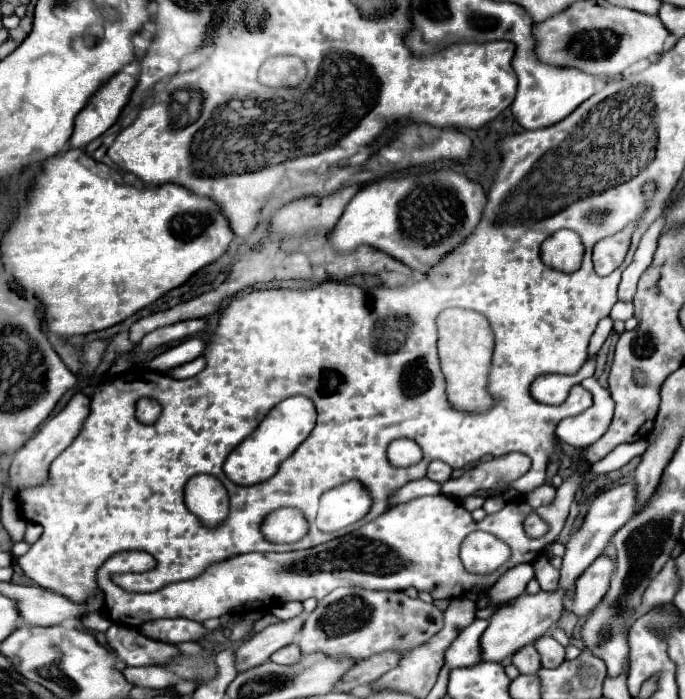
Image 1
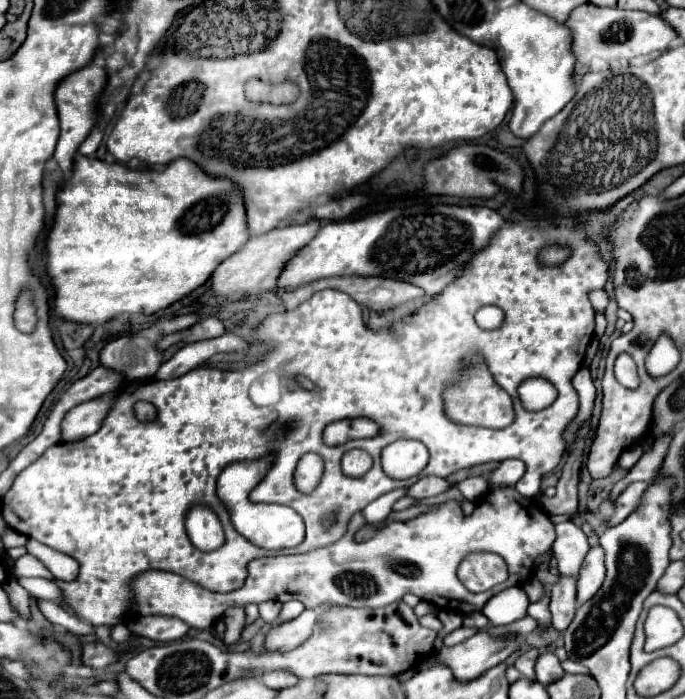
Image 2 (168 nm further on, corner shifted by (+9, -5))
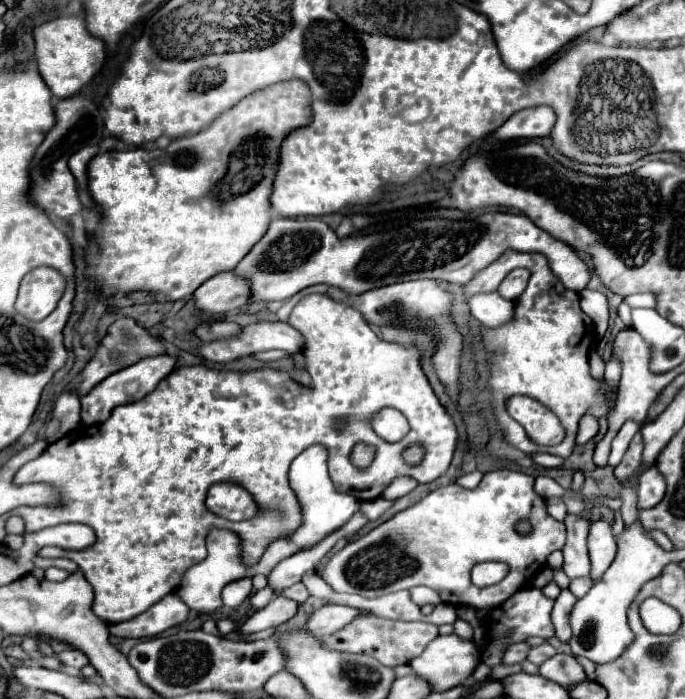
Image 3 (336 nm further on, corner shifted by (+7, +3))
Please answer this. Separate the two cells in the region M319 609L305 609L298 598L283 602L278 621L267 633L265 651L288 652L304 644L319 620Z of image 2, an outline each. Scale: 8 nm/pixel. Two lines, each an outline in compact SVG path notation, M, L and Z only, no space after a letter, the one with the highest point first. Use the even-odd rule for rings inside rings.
M298 598L283 602L277 622L293 620L293 618L302 614L305 610L305 605Z
M306 609L293 620L276 622L267 633L265 651L288 652L304 644L319 620L318 611L319 609Z

